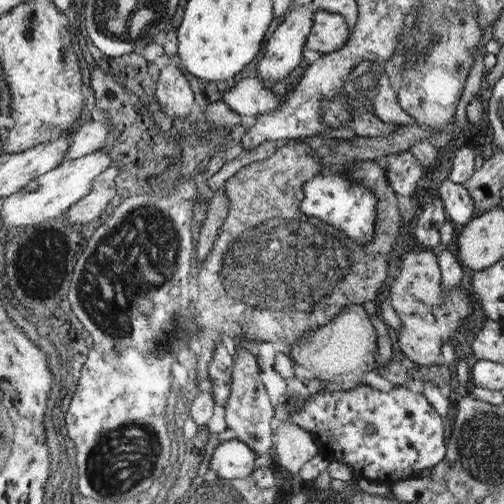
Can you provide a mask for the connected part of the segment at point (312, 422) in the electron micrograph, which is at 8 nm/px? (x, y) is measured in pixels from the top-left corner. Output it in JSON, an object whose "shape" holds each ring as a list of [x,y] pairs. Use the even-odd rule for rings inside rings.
{"shape":[[[359,386],[351,392],[333,392],[327,388],[325,392],[311,396],[297,414],[289,414],[289,418],[285,420],[291,424],[297,424],[301,430],[315,436],[319,454],[327,456],[329,462],[337,460],[337,462],[349,464],[355,480],[367,478],[379,484],[413,480],[413,478],[419,478],[425,470],[431,470],[437,464],[441,464],[449,450],[449,446],[445,446],[445,430],[441,426],[441,416],[437,414],[437,410],[433,410],[433,404],[429,402],[429,398],[421,394],[413,394],[405,388],[393,388],[391,392],[379,392],[379,390],[373,390],[371,386]],[[367,424],[375,428],[375,432],[369,436],[363,434]]]}

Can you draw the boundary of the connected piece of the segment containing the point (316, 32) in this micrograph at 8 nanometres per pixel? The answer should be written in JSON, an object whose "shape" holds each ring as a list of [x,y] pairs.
{"shape":[[[315,10],[313,30],[309,32],[305,48],[321,54],[337,52],[339,48],[345,46],[351,32],[353,28],[349,28],[349,22],[345,22],[341,14],[329,10]]]}

